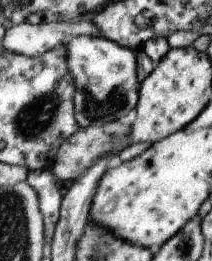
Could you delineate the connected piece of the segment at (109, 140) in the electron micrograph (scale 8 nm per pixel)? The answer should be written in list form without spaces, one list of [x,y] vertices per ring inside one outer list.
[[[132,110],[128,116],[113,121],[109,125],[102,124],[101,126],[90,125],[86,128],[80,127],[78,132],[75,132],[68,140],[63,142],[54,158],[54,164],[48,168],[50,174],[57,182],[76,182],[96,160],[100,158],[117,159],[117,154],[124,150],[125,146],[130,146],[130,133],[132,132],[133,122],[136,120],[137,112]]]

